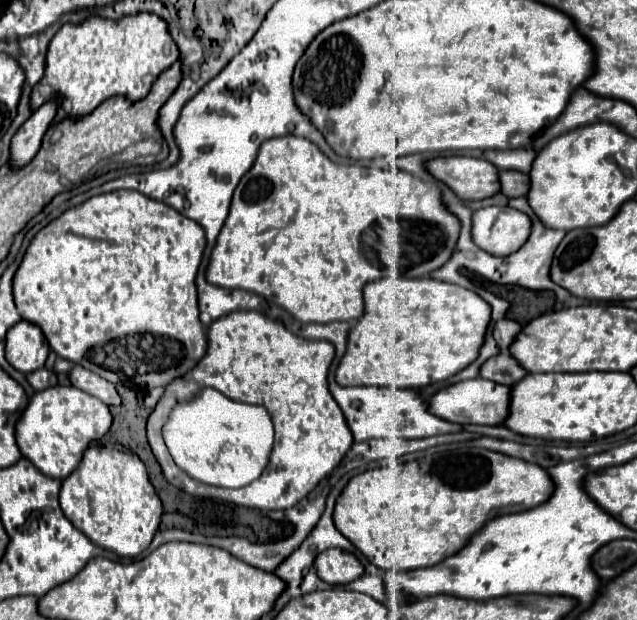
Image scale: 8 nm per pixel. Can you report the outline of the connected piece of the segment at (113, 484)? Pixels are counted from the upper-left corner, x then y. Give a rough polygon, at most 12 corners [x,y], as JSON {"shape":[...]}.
{"shape":[[89,447],[63,479],[65,517],[137,557],[161,499],[131,451]]}

